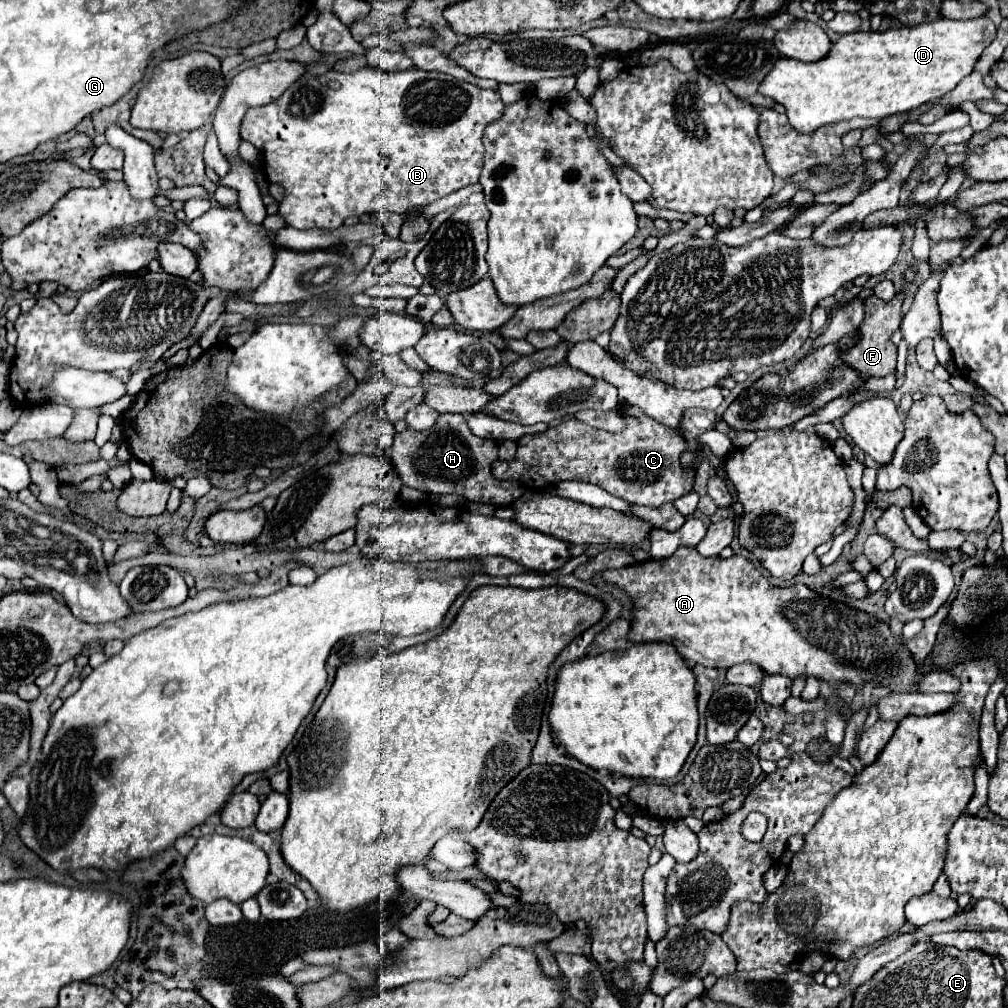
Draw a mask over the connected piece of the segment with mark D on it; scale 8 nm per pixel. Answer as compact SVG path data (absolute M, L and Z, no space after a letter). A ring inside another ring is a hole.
M977 17L973 21L937 19L931 23L917 25L915 29L895 27L883 33L877 31L847 33L841 35L839 41L831 45L831 51L821 61L803 63L785 57L775 61L769 75L761 81L759 93L771 97L775 103L781 103L785 107L785 115L789 117L789 123L799 133L813 133L823 125L853 119L853 117L885 119L889 115L905 113L925 103L937 101L945 93L955 89L955 85L973 71L983 49L995 39L995 31L997 27L993 25L991 19Z

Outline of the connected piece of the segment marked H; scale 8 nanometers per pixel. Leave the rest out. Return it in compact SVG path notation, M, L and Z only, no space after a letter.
M457 413L439 415L439 421L427 431L405 429L397 433L389 461L393 461L393 469L397 469L403 485L423 493L457 493L467 501L491 503L495 507L509 507L525 493L525 487L517 481L497 481L493 477L491 465L497 461L497 443L475 437L465 417Z

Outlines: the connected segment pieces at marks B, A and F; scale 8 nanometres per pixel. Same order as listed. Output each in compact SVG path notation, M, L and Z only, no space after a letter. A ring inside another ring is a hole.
M411 67L401 73L385 73L381 69L357 69L353 73L339 73L339 71L329 71L323 73L321 77L305 75L297 79L277 101L249 109L241 121L241 137L249 143L253 143L261 153L263 153L263 167L265 175L271 183L279 183L285 187L285 199L279 203L279 213L285 217L287 225L295 229L339 229L341 223L347 217L353 215L365 215L365 213L383 213L383 211L393 211L393 213L405 213L417 205L429 205L469 183L477 183L481 175L481 165L483 165L483 133L485 127L493 121L499 121L503 117L505 103L501 101L497 91L491 89L481 89L477 85L471 85L467 81L455 79L447 73L437 73L437 71L421 71L417 67Z
M679 547L667 559L647 559L623 569L609 569L603 577L607 583L625 589L635 601L635 621L629 633L631 643L669 643L683 659L703 667L729 669L737 663L755 663L767 675L779 673L791 679L815 677L827 681L833 693L839 689L839 683L855 685L857 691L867 683L877 683L891 693L917 693L921 665L901 635L893 635L887 623L843 601L823 597L803 583L797 583L797 589L775 587L745 557L701 557L697 549Z
M897 293L891 301L881 301L879 297L869 297L863 301L865 317L858 328L857 341L852 347L840 352L840 357L859 373L861 379L869 377L887 377L895 371L897 365L897 347L891 341L892 334L901 325L901 305L905 293Z

